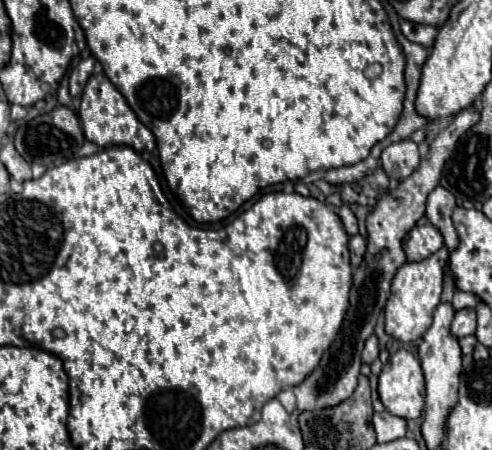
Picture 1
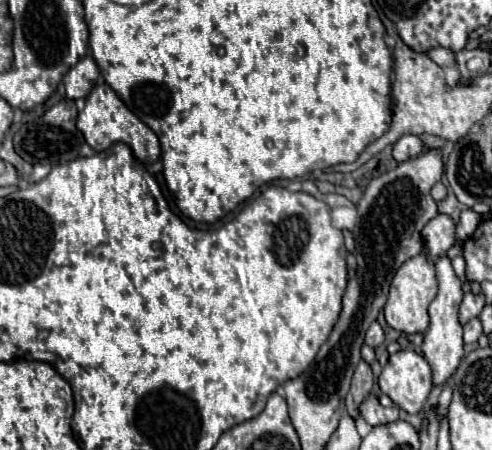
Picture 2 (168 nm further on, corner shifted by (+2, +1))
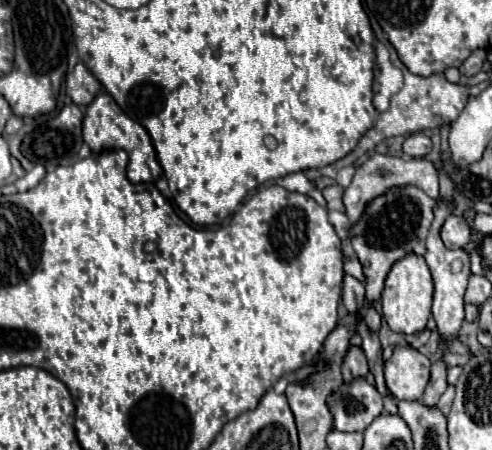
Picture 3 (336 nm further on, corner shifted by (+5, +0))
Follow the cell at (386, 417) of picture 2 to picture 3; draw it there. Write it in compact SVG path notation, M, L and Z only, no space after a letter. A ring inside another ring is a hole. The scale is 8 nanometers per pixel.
M354 379L350 385L344 383L330 395L328 405L338 431L364 431L384 411L380 393L366 379Z

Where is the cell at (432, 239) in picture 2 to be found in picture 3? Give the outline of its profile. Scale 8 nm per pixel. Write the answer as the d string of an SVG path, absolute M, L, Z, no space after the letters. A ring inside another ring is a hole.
M448 215L442 229L440 229L440 237L442 237L442 243L450 249L460 249L464 247L470 237L472 237L472 229L468 227L466 219L464 217L458 217L458 215Z

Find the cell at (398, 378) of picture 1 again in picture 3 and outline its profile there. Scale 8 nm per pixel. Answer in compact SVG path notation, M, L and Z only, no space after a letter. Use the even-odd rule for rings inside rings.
M394 347L392 357L384 363L388 391L398 401L418 401L430 381L430 367L428 357L416 349Z

